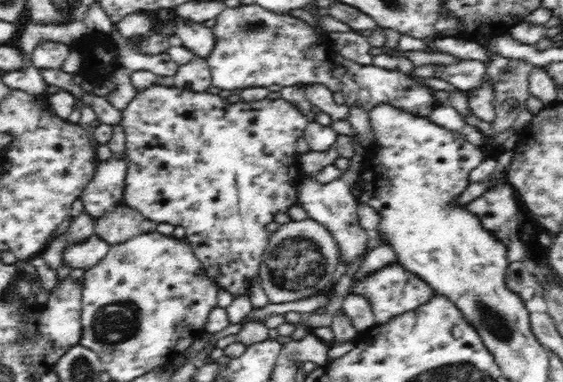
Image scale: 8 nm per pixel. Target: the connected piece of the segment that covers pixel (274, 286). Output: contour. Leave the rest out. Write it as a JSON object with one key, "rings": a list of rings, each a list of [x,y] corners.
{"rings":[[[313,219],[292,221],[280,224],[278,229],[271,233],[269,244],[266,245],[263,253],[262,263],[259,267],[259,279],[262,288],[266,292],[270,303],[288,303],[304,299],[316,294],[324,293],[330,289],[332,275],[340,259],[338,244],[334,241],[333,235],[320,223]]]}

